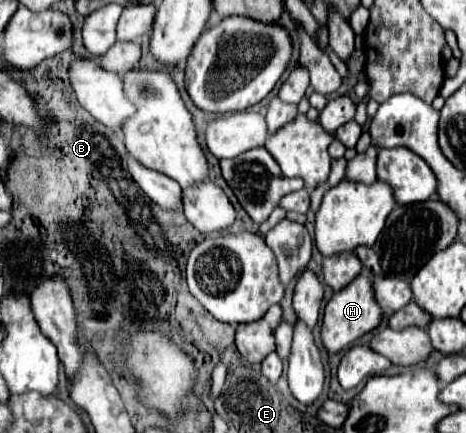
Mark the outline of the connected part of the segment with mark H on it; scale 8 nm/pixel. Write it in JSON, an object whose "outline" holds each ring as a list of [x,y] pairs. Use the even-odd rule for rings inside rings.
{"outline":[[[360,273],[344,289],[336,291],[332,295],[332,299],[326,303],[324,325],[322,325],[322,341],[328,349],[328,353],[336,353],[336,351],[348,347],[348,343],[356,341],[364,333],[370,333],[372,329],[376,329],[380,325],[380,321],[382,321],[382,309],[378,307],[376,299],[374,299],[372,279],[366,277],[364,273]]]}

